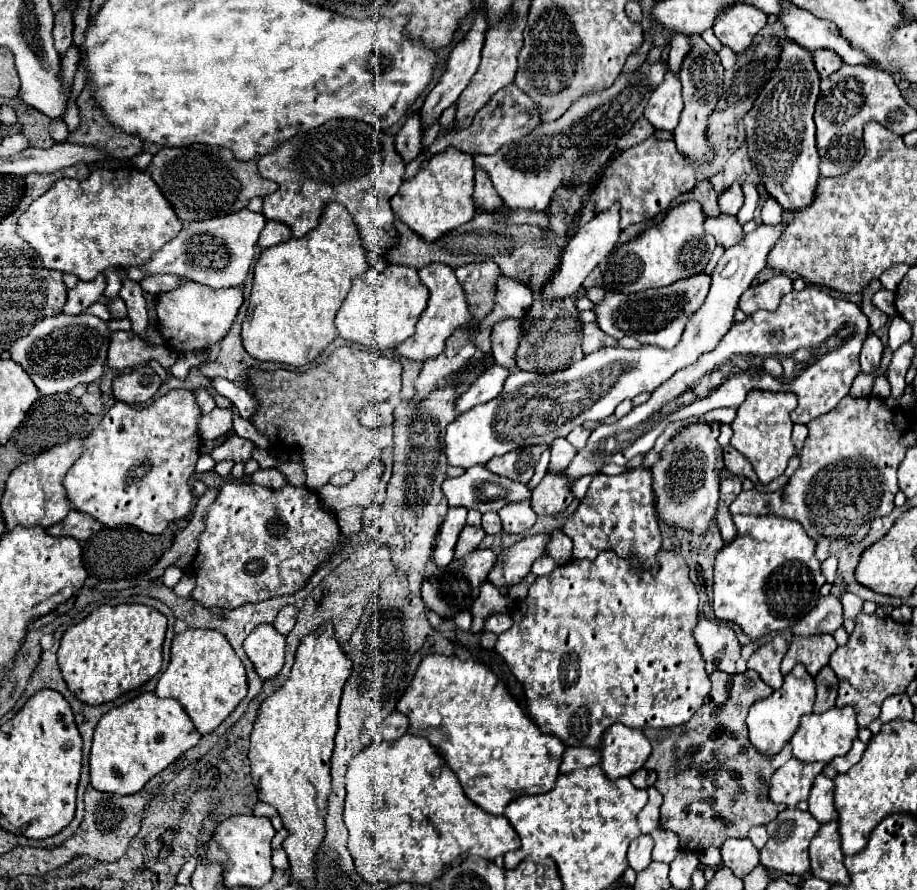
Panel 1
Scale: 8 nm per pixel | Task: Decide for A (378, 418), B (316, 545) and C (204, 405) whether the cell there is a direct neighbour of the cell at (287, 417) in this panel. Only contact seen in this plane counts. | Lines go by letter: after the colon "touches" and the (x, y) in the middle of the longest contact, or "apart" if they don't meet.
A: touches (362, 407)
B: touches (311, 488)
C: apart

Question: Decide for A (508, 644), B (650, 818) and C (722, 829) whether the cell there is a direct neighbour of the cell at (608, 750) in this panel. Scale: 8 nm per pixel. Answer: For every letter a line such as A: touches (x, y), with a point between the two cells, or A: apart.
A: touches (612, 725)
B: apart
C: touches (650, 743)

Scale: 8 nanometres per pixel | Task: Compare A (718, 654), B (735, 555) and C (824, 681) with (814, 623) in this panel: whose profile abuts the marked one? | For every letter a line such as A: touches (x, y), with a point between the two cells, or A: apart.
A: apart
B: touches (807, 613)
C: apart

